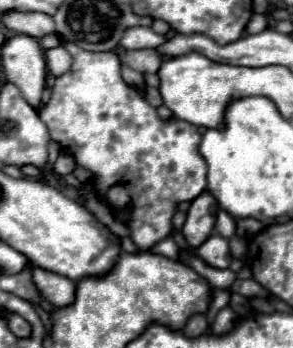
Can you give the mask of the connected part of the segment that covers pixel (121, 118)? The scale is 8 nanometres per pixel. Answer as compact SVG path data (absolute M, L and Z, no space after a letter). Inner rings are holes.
M65 39L61 41L61 45L73 55L73 65L67 73L55 79L51 87L51 99L39 111L39 117L45 121L51 139L63 145L63 149L73 155L77 165L97 175L97 193L115 209L129 207L131 239L139 245L139 249L147 251L171 233L171 217L177 211L177 203L193 201L207 187L207 163L199 155L201 131L181 119L159 119L155 107L151 107L135 87L123 81L117 53L85 51Z

